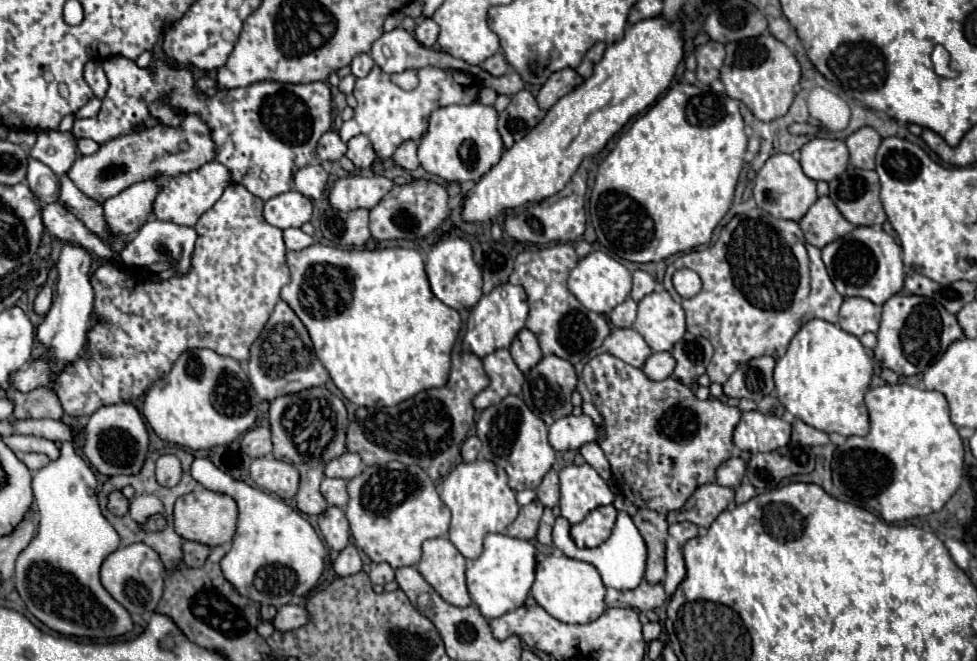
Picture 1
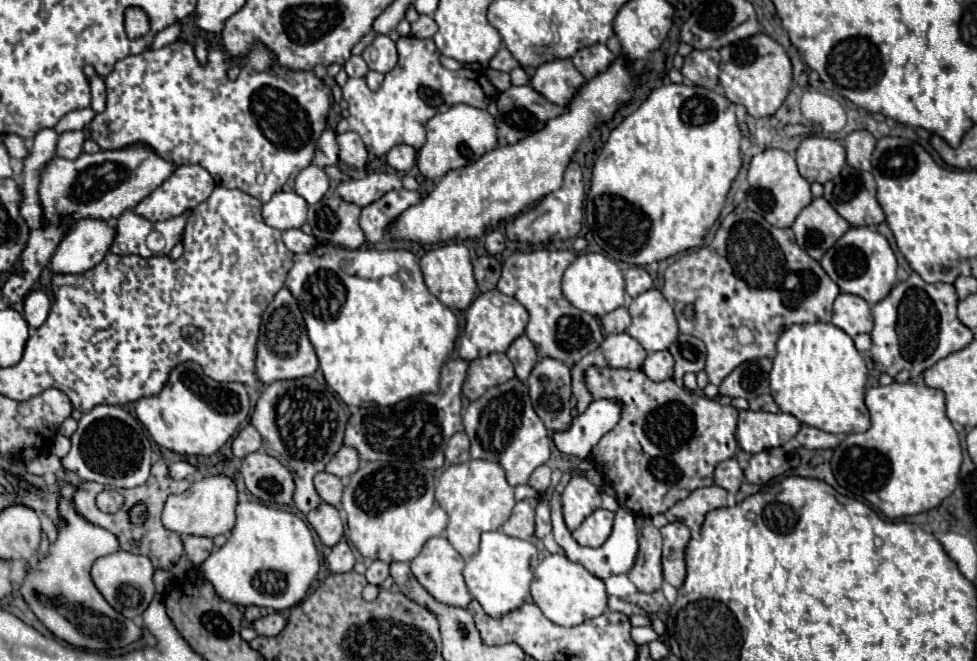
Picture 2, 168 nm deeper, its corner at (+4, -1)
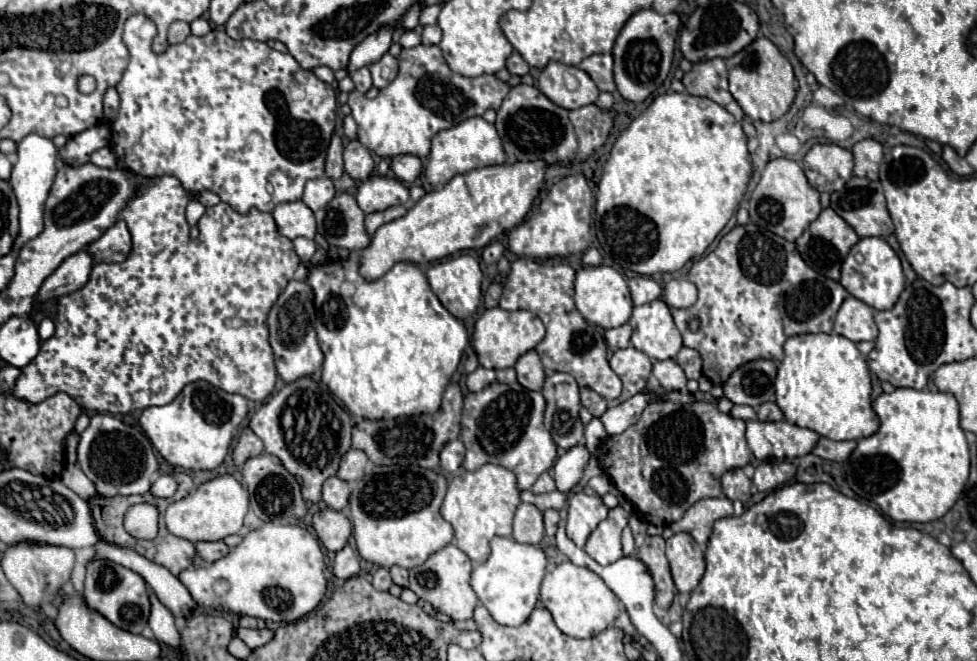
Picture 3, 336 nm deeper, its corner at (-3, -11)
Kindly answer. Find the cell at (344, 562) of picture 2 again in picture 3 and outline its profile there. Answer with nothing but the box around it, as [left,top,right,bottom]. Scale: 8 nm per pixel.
[333,546,361,580]

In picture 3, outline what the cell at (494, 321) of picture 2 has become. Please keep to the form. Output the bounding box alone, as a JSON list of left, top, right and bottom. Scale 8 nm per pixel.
[471,306,545,368]

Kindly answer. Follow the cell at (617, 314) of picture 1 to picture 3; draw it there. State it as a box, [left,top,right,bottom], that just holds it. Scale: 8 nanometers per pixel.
[605,324,633,350]

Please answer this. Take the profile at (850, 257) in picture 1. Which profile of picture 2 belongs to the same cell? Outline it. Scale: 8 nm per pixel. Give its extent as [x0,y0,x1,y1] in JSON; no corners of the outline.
[820,228,896,304]

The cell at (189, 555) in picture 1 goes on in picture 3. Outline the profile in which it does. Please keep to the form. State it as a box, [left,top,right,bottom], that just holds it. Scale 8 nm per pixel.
[195,542,229,562]

